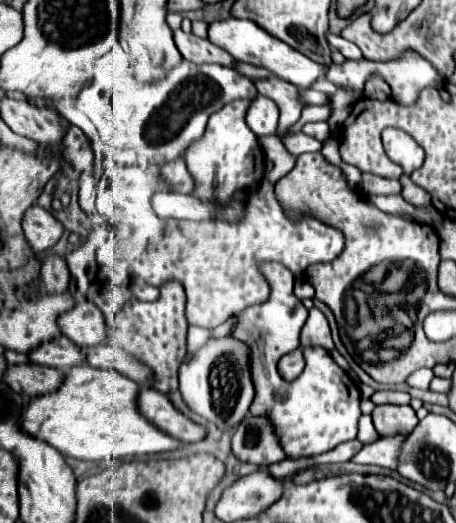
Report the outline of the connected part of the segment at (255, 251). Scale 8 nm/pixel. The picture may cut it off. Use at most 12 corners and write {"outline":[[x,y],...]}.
{"outline":[[262,181],[240,223],[164,219],[138,277],[182,283],[190,325],[214,329],[270,287],[332,261],[340,231],[292,221]]}

